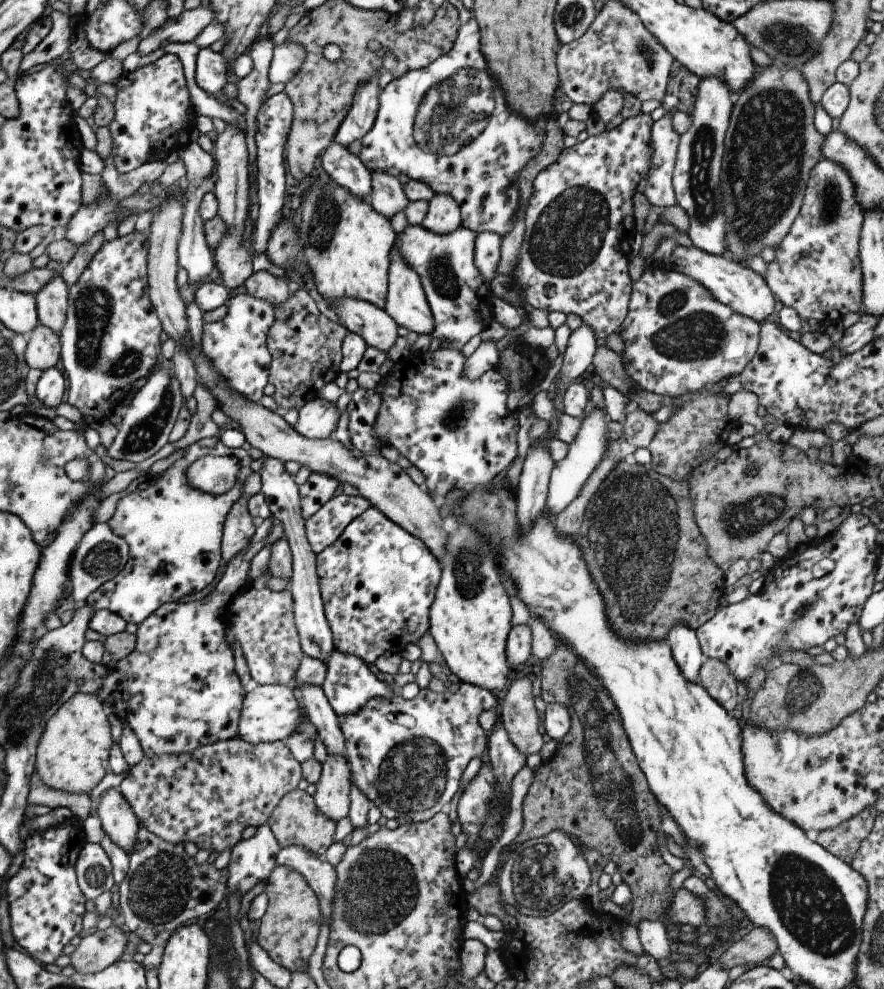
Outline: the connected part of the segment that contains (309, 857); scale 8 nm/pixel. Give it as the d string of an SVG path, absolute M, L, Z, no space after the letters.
M301 846L280 847L275 856L275 864L279 867L293 868L299 875L305 876L306 883L313 888L318 898L320 918L329 926L331 918L331 898L335 894L334 867L329 865L325 858L321 860L314 853L301 848Z

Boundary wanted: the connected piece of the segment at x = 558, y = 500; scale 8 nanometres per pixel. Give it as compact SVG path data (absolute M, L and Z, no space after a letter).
M595 406L591 412L584 414L573 442L567 445L565 458L553 463L544 504L545 513L551 518L559 514L573 498L577 498L577 494L581 491L581 486L591 476L591 472L597 468L597 462L605 456L605 446L608 444L606 441L608 420L605 409L601 408L601 406Z

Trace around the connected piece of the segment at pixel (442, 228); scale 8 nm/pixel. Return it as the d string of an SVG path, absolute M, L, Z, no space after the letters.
M434 193L429 200L421 226L433 234L449 234L460 226L460 210L451 196Z

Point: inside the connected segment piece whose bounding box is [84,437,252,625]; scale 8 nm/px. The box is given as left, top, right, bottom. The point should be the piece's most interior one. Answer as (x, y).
(173, 532)

